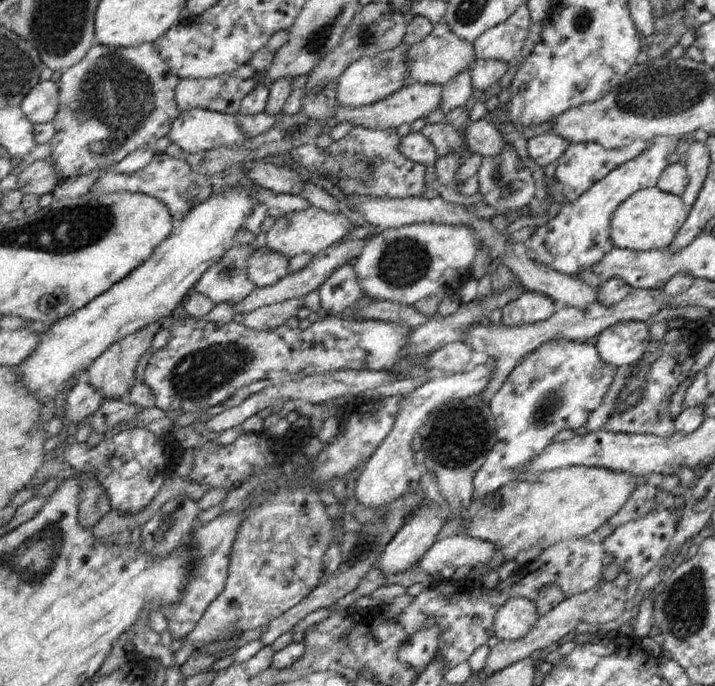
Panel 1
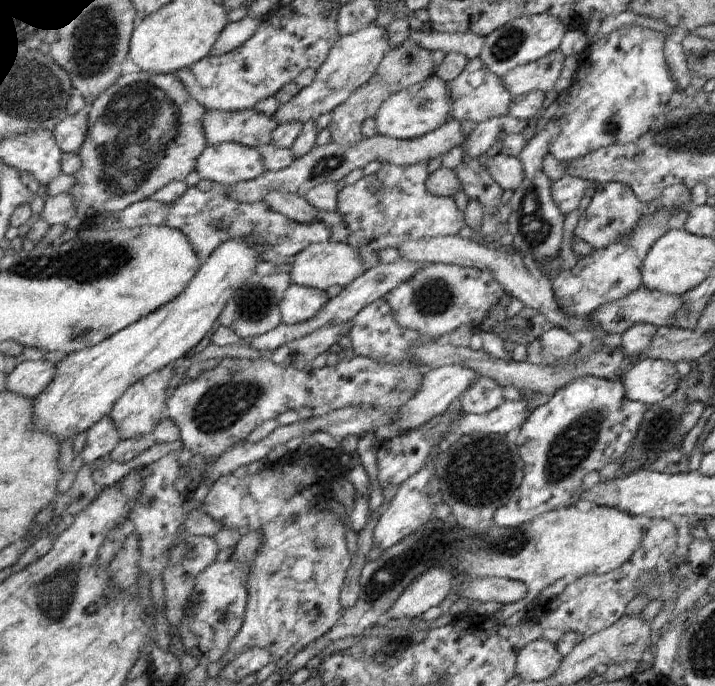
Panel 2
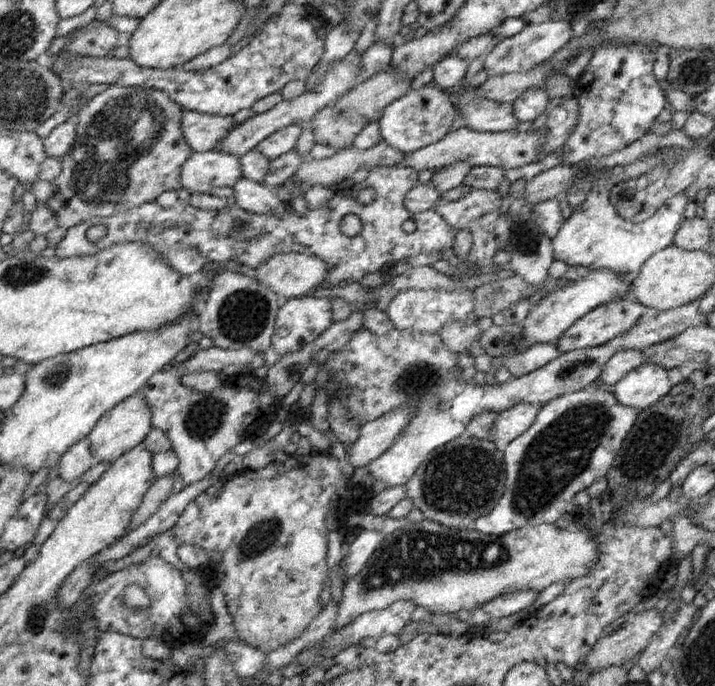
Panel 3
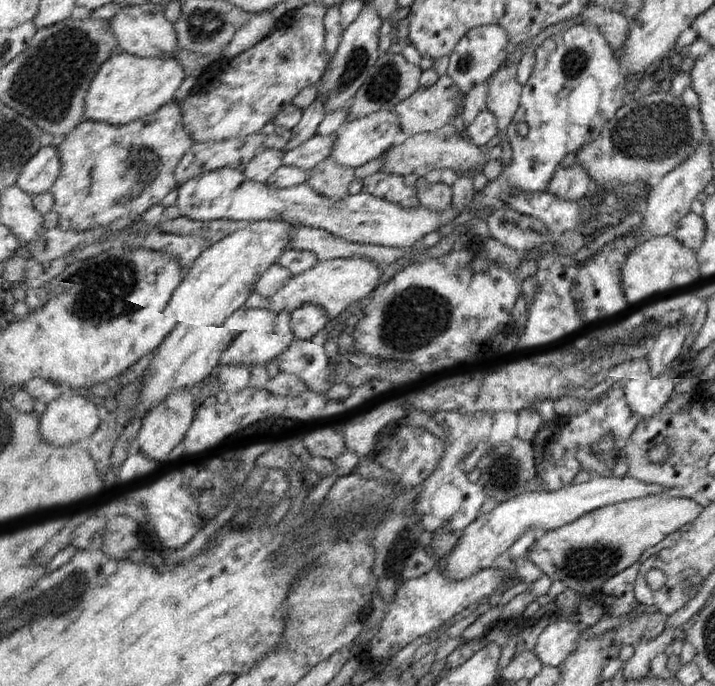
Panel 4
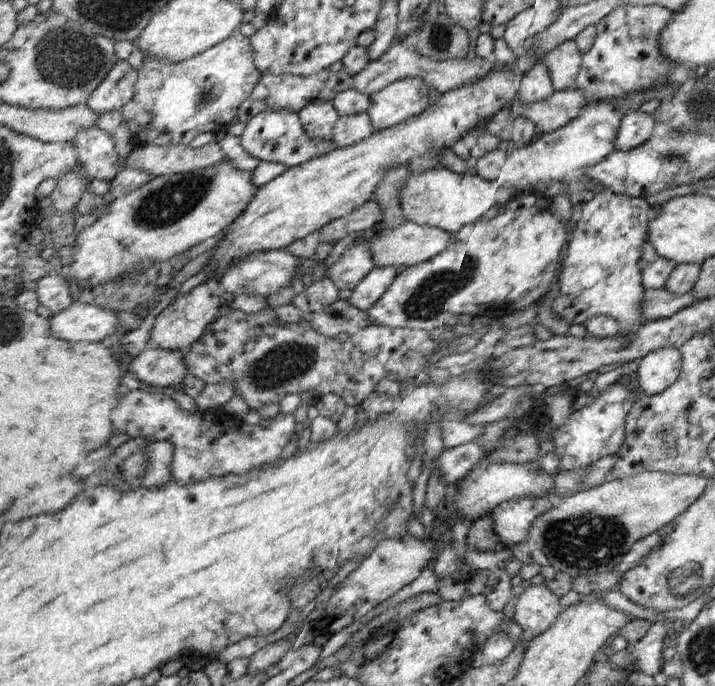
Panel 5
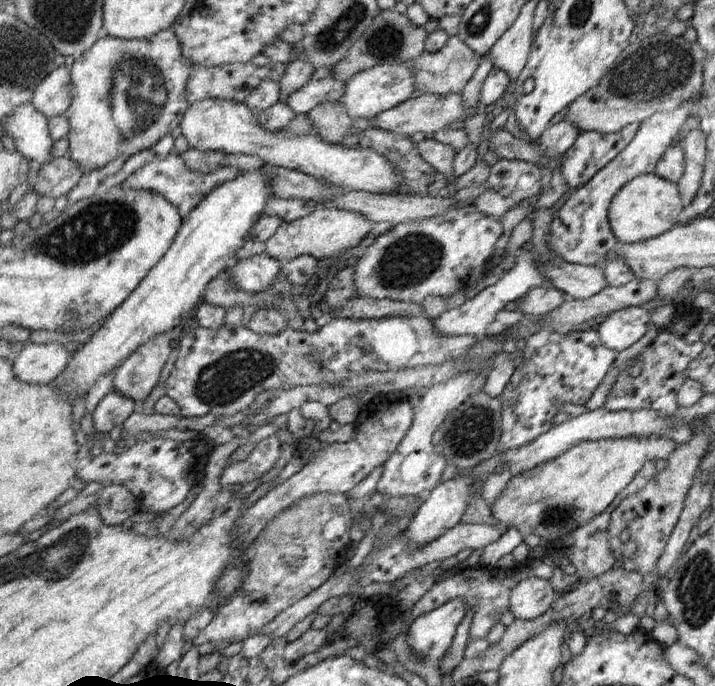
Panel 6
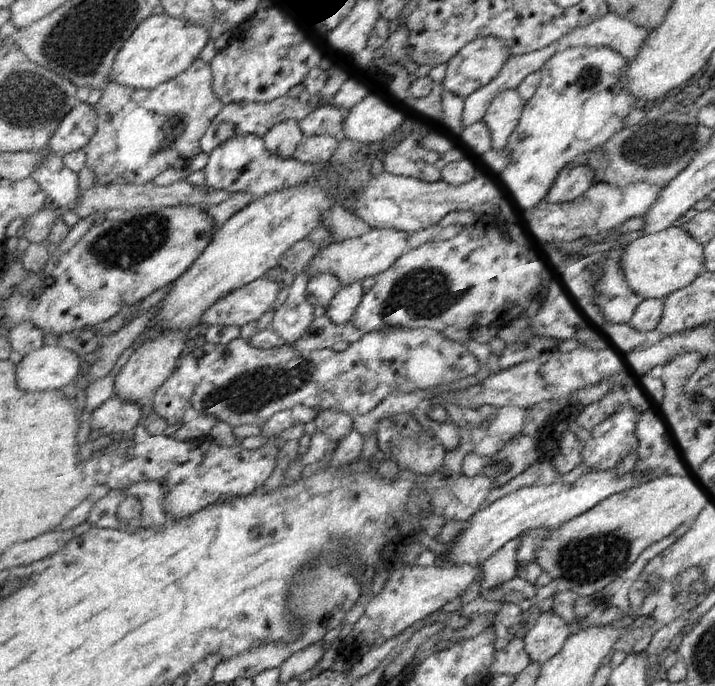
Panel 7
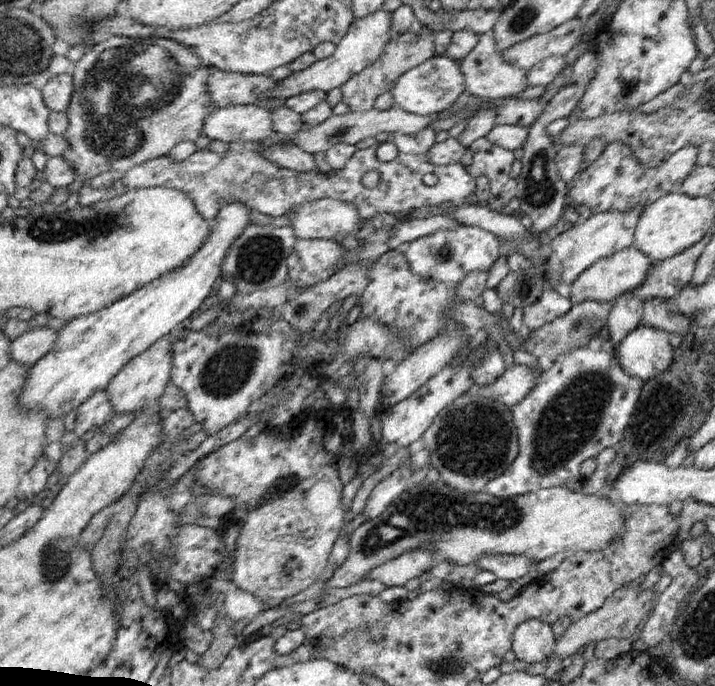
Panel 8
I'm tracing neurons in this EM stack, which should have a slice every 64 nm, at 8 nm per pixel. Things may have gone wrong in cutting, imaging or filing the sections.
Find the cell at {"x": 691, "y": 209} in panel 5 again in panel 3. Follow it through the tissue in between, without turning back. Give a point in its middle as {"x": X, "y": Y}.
{"x": 671, "y": 277}

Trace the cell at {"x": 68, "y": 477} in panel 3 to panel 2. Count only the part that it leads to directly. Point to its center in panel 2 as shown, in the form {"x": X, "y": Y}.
{"x": 102, "y": 441}

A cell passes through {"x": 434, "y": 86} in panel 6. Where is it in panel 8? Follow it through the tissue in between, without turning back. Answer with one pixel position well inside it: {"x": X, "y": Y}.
{"x": 488, "y": 78}

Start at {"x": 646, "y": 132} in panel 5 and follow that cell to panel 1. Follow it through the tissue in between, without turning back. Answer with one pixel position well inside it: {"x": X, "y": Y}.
{"x": 544, "y": 149}

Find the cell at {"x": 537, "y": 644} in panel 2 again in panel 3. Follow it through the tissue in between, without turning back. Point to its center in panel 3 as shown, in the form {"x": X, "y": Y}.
{"x": 527, "y": 683}

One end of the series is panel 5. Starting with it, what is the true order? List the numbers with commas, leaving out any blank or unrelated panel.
5, 7, 4, 6, 1, 2, 8, 3

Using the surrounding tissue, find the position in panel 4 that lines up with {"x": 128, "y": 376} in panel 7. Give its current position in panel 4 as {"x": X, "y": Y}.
{"x": 152, "y": 425}

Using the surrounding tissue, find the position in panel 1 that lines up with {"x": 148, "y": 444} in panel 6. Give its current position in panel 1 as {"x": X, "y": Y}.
{"x": 121, "y": 432}

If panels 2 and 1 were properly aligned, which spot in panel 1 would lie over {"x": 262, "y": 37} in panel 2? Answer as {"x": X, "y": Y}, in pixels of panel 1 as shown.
{"x": 230, "y": 4}

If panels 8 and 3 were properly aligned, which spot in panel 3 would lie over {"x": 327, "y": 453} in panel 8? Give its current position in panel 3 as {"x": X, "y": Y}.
{"x": 309, "y": 499}

